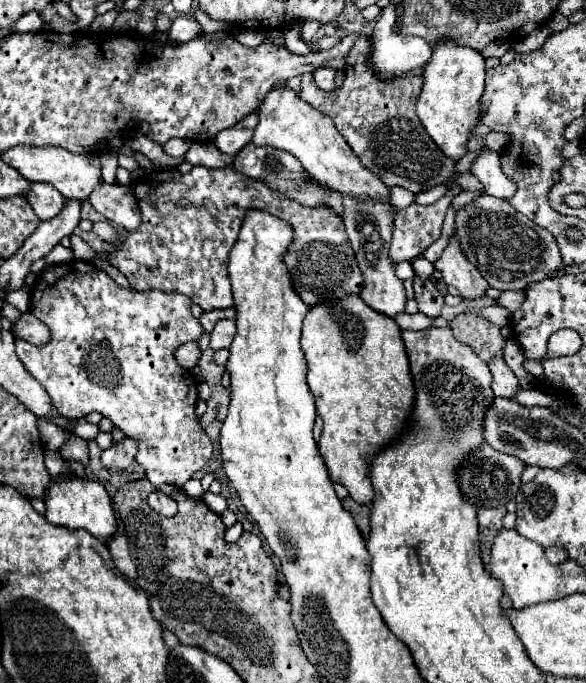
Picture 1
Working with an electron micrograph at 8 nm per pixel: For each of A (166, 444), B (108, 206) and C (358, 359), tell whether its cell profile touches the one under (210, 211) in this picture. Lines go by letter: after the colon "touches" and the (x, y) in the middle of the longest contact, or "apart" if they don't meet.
A: touches (163, 291)
B: touches (139, 210)
C: touches (334, 299)

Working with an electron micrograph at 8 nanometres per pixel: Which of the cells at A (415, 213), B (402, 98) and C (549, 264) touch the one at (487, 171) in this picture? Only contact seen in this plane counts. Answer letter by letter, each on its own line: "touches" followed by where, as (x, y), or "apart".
A: apart
B: touches (478, 180)
C: touches (495, 196)

